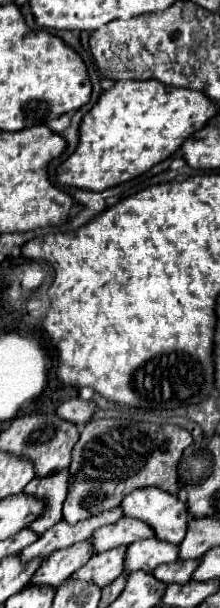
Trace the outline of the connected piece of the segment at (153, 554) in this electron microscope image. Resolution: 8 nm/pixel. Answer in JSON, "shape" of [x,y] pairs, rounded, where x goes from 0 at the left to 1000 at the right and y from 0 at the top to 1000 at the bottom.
{"shape":[[[718,885],[627,888],[582,898],[573,908],[573,944],[645,938],[645,941],[700,941],[709,931],[755,924],[809,921],[809,898],[727,891]]]}

